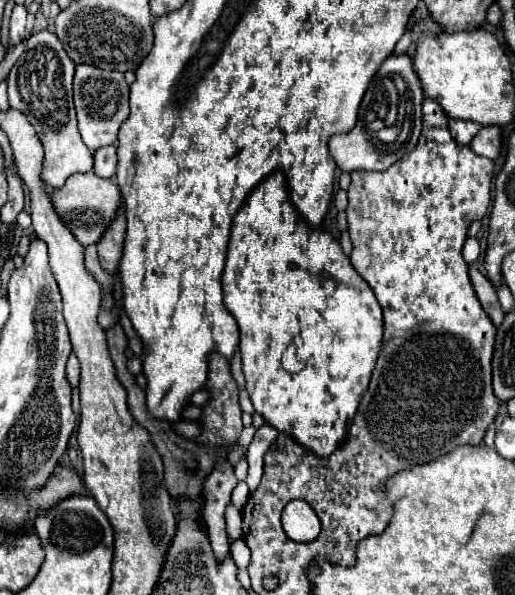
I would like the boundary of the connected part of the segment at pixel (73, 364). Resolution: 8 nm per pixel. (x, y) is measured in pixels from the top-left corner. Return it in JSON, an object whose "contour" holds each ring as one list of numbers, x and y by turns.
{"contour":[[71,353,67,359,67,379,69,379,69,385,73,387,73,393,75,393,77,383,79,383,79,359,75,357,75,353]]}

